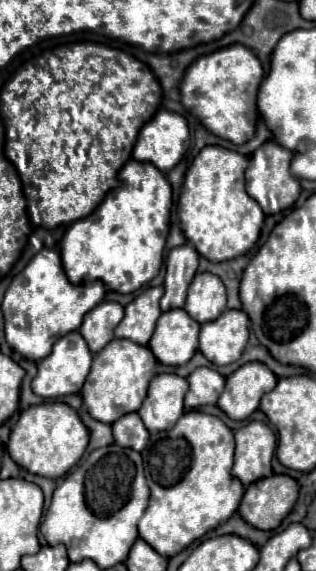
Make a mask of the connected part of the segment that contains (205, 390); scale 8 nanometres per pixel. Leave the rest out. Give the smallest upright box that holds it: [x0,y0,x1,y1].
[184,367,224,409]

